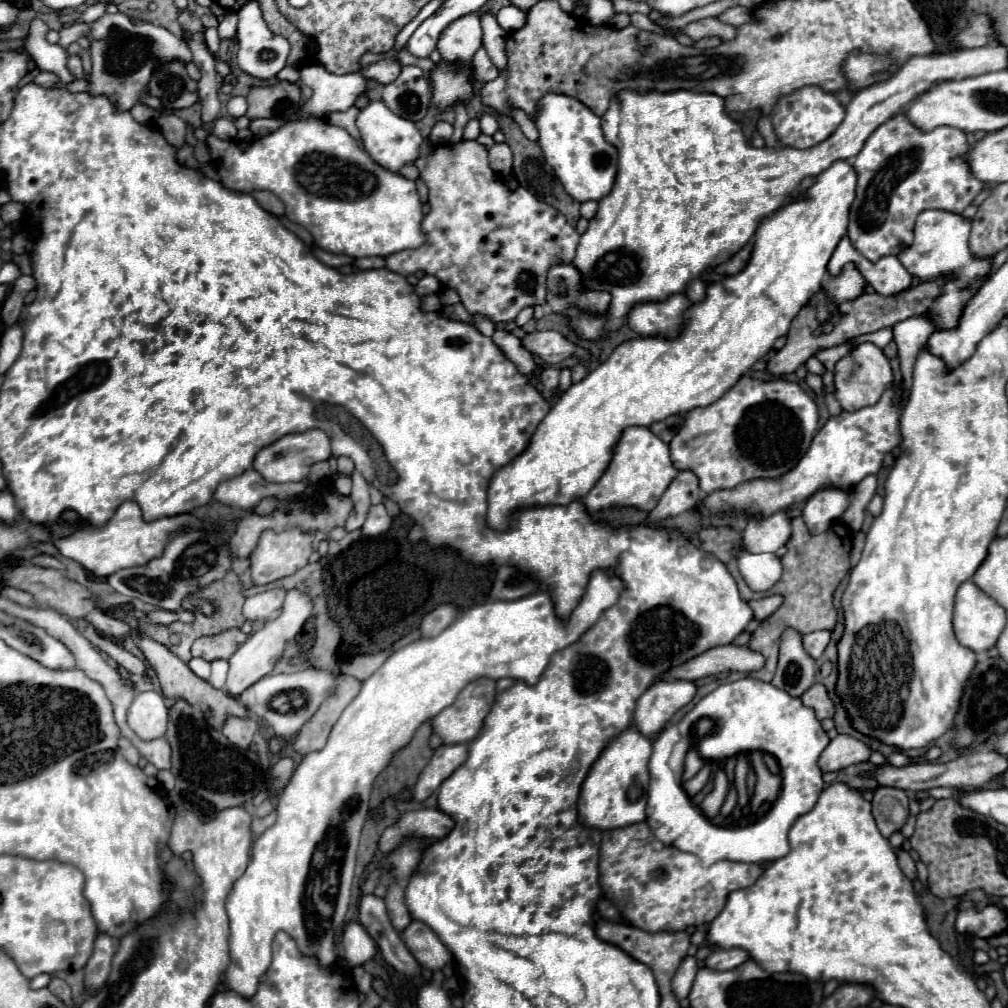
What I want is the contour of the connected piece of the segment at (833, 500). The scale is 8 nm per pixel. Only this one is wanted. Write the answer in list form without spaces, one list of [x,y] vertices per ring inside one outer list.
[[[826,488],[816,492],[802,510],[802,518],[812,534],[820,534],[828,530],[830,524],[834,524],[844,510],[848,508],[850,498],[848,492],[838,490],[838,488]]]

